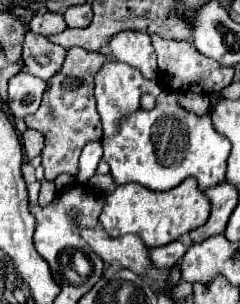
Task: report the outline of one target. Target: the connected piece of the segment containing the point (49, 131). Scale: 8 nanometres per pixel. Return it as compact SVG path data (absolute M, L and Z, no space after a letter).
M71 48L67 50L65 64L59 74L55 74L47 90L43 94L43 102L35 114L29 114L25 118L29 128L35 128L43 132L45 136L45 146L41 150L43 158L43 168L45 168L45 178L55 180L59 174L77 174L77 164L79 164L79 154L87 142L101 140L103 128L101 128L101 118L95 108L95 98L93 98L93 78L95 72L111 58L111 54L101 54L101 52L87 52L83 48Z

